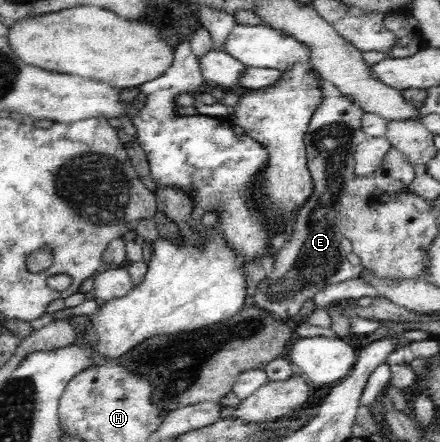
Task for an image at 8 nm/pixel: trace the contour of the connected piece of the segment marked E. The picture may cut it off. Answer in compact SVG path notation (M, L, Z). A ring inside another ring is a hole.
M321 80L321 92L323 101L313 112L303 136L313 193L293 212L293 233L283 249L273 257L273 269L267 271L252 295L253 305L268 310L277 320L297 318L305 301L312 299L315 293L329 284L355 279L362 270L360 265L355 267L347 260L347 252L341 248L344 236L341 234L338 201L345 185L356 176L356 145L366 138L361 129L364 112L347 100L329 80Z

